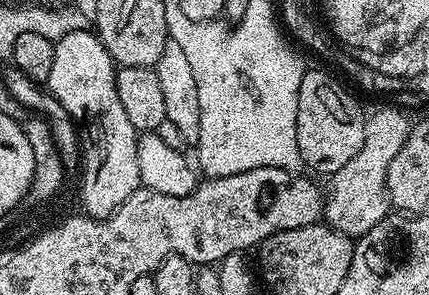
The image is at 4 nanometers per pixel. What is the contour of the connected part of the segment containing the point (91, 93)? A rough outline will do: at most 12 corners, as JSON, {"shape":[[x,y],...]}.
{"shape":[[90,30],[58,40],[49,90],[79,129],[82,210],[140,190],[117,64]]}

